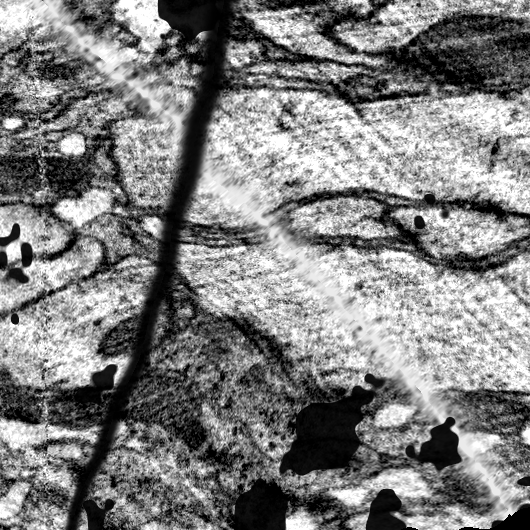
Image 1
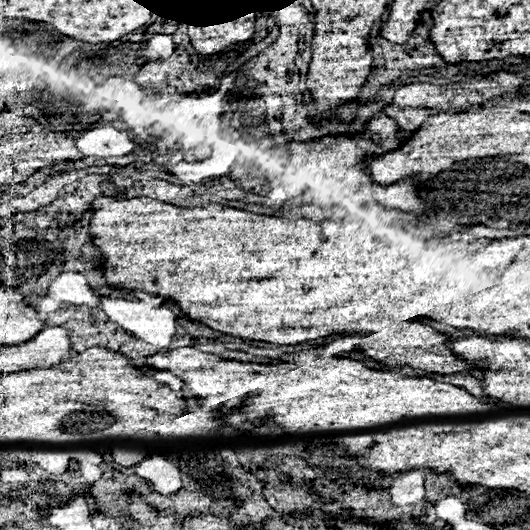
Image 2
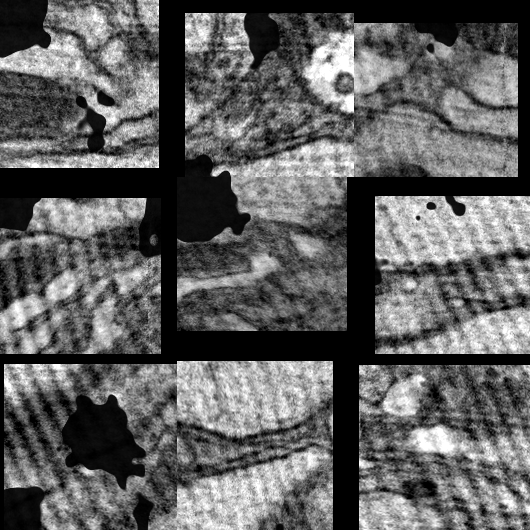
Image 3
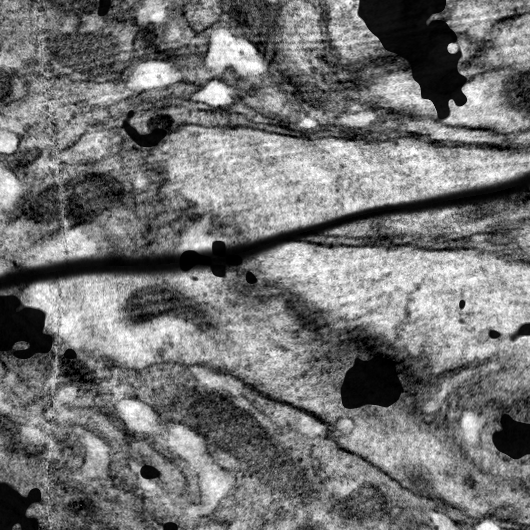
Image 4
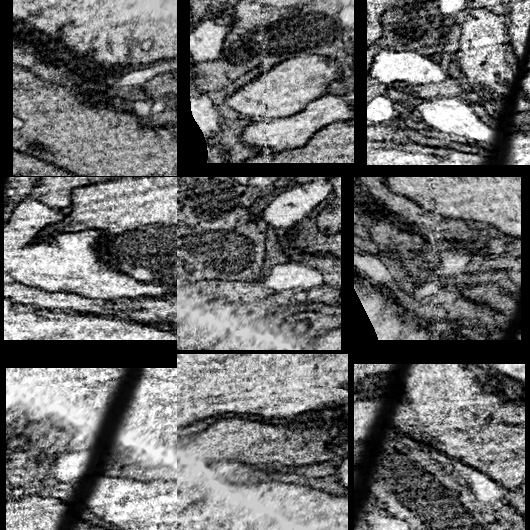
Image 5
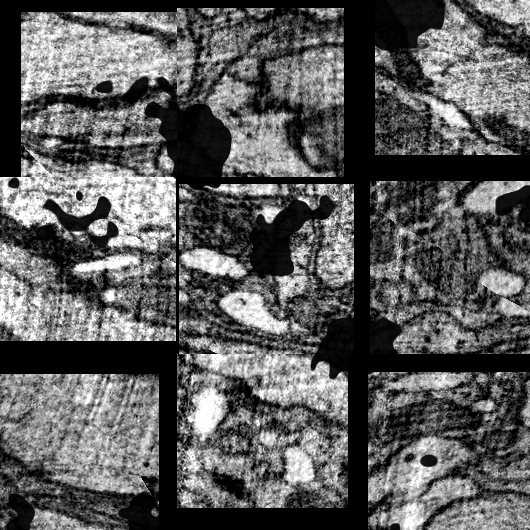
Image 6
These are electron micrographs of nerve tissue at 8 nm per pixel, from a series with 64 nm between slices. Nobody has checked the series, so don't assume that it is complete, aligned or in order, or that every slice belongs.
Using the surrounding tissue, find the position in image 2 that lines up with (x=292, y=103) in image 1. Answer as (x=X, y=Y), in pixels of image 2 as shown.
(x=327, y=236)

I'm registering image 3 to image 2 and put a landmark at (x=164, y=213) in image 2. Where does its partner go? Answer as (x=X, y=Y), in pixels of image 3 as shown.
(x=365, y=506)

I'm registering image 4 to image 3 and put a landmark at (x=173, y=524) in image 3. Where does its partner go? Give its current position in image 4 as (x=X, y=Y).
(x=252, y=486)

